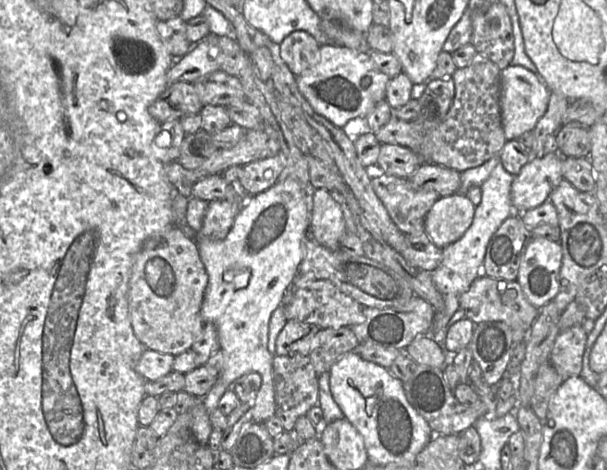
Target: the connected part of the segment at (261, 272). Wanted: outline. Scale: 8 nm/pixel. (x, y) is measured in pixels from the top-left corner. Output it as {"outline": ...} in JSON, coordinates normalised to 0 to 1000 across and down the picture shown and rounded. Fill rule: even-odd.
{"outline":[[[471,355],[465,364],[463,381],[448,398],[409,419],[369,509],[331,506],[323,513],[344,594],[331,651],[331,672],[338,685],[354,691],[362,743],[369,753],[367,783],[361,789],[356,815],[333,847],[333,857],[325,868],[313,868],[318,885],[313,915],[321,936],[331,947],[343,947],[344,928],[351,915],[344,879],[359,868],[366,840],[410,791],[423,791],[432,804],[430,823],[420,838],[415,870],[417,900],[433,902],[453,883],[450,755],[440,738],[443,685],[451,660],[466,645],[470,615],[479,606],[491,583],[493,566],[501,549],[501,513],[509,500],[512,453],[514,415],[509,415],[499,396],[473,368]]]}

